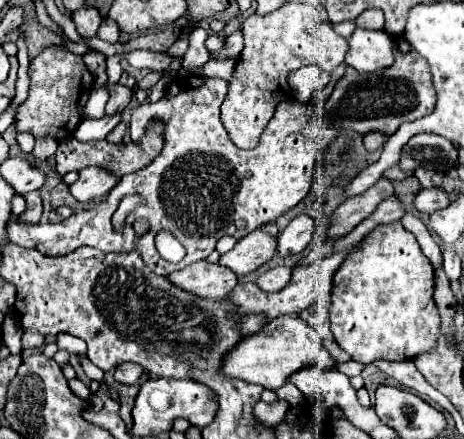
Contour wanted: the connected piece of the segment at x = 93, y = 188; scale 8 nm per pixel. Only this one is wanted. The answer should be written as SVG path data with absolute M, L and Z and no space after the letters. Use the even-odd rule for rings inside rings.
M88 167L88 169L82 169L78 181L70 185L70 193L80 203L88 203L88 201L104 197L116 183L118 179L112 177L112 173L100 171L96 167Z

